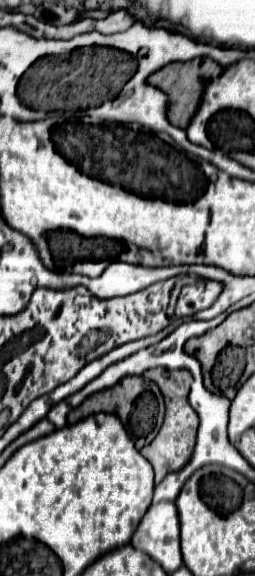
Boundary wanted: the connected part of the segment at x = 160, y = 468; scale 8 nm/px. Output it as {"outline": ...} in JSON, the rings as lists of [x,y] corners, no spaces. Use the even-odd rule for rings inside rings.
{"outline":[[[149,370],[147,372],[153,382],[157,382],[157,386],[161,388],[163,392],[163,398],[165,398],[165,422],[157,434],[157,438],[145,446],[141,450],[141,454],[151,462],[151,466],[155,468],[155,484],[159,484],[167,474],[171,472],[177,472],[181,470],[193,456],[193,448],[195,448],[195,440],[197,440],[197,414],[195,410],[189,406],[187,402],[187,394],[189,394],[189,386],[193,382],[191,374],[187,374],[185,370],[175,370],[175,372],[169,372],[169,370]]]}

